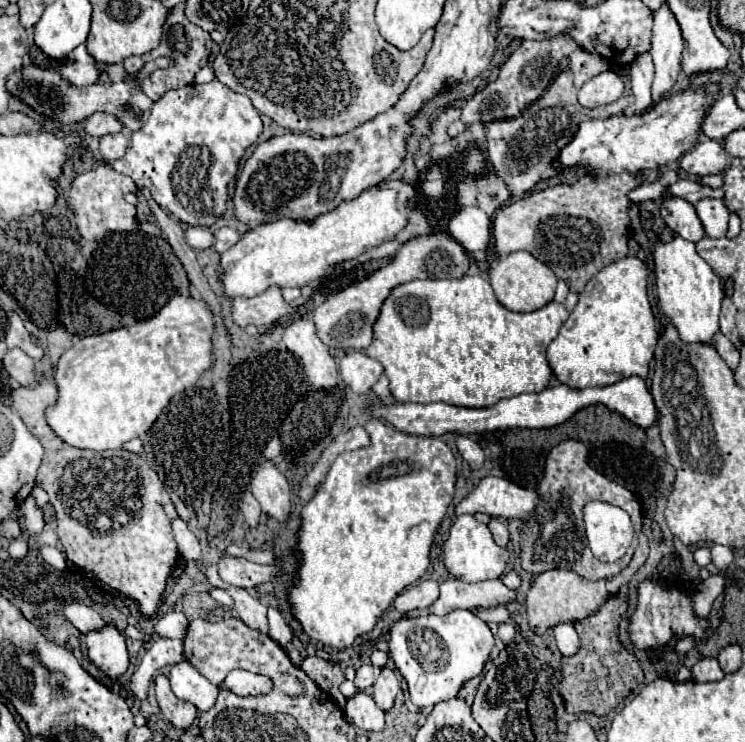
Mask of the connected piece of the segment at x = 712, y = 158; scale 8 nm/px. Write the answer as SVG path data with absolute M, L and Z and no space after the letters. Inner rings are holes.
M703 140L703 142L697 142L689 152L685 152L679 164L687 174L693 174L693 176L719 174L727 168L729 156L717 140Z

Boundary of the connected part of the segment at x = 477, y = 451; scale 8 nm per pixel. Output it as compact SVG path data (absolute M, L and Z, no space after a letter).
M455 436L455 444L457 444L457 450L459 450L459 454L463 456L463 460L465 460L473 470L477 470L477 468L483 466L485 456L483 456L481 446L479 446L475 440L471 440L471 438L467 438L467 436Z

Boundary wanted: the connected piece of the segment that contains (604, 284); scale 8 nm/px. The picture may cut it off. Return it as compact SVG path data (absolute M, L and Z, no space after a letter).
M627 256L623 260L611 262L579 294L579 302L571 312L569 320L561 326L559 336L547 348L547 360L553 374L571 388L587 386L607 386L629 376L647 378L649 364L653 360L653 350L657 344L657 324L647 298L647 278L649 268L637 256Z

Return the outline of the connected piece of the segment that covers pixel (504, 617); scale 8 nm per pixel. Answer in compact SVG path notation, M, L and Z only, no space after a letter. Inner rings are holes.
M495 606L495 608L473 609L472 612L485 622L497 622L503 624L509 620L509 612L505 606Z

